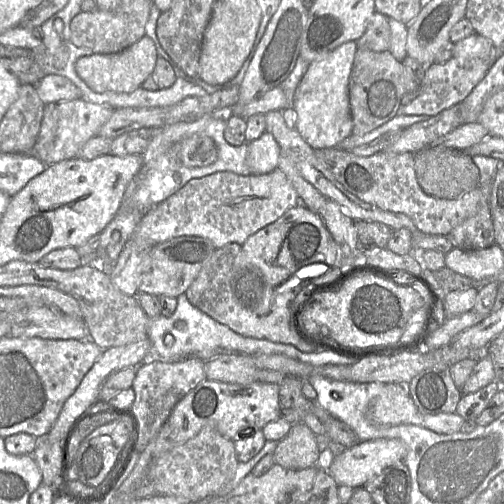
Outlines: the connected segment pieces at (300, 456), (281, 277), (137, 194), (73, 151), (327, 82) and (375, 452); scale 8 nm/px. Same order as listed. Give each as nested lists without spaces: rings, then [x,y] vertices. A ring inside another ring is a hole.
[[[303,422],[293,424],[289,433],[278,442],[274,463],[291,470],[317,466],[321,452],[316,436]]]
[[[297,205],[288,209],[273,223],[259,229],[241,244],[248,261],[270,285],[279,285],[303,266],[324,263],[341,268],[342,254],[327,229],[323,218],[307,207]]]
[[[205,114],[194,120],[179,121],[155,130],[146,151],[142,154],[142,167],[129,182],[120,208],[113,219],[99,233],[99,248],[96,250],[98,257],[90,263],[90,266],[109,274],[125,242],[132,236],[142,216],[156,204],[177,192],[189,180],[223,171],[239,175],[250,174],[250,170],[246,164],[248,142],[245,141],[239,146],[229,144],[224,138],[225,127],[226,119],[214,118],[211,114]],[[194,134],[206,135],[213,139],[218,152],[215,162],[204,167],[186,167],[181,163],[178,159],[179,146],[177,142]]]
[[[81,98],[57,103],[58,128],[56,138],[43,162],[48,166],[77,157],[78,152],[109,120],[114,109]]]
[[[348,41],[323,58],[309,63],[295,90],[291,105],[297,113],[295,129],[313,149],[337,147],[342,140],[352,135],[353,120],[349,100],[349,81],[356,51],[356,41]]]
[[[398,439],[359,442],[338,454],[328,473],[338,486],[363,488],[389,466],[404,462],[406,455],[407,447]]]

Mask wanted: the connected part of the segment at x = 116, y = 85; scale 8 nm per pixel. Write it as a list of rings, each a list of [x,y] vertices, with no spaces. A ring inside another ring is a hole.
[[[144,35],[140,40],[114,54],[92,54],[77,60],[75,71],[86,85],[97,93],[116,92],[131,93],[140,88],[152,75],[158,53],[152,39]]]

